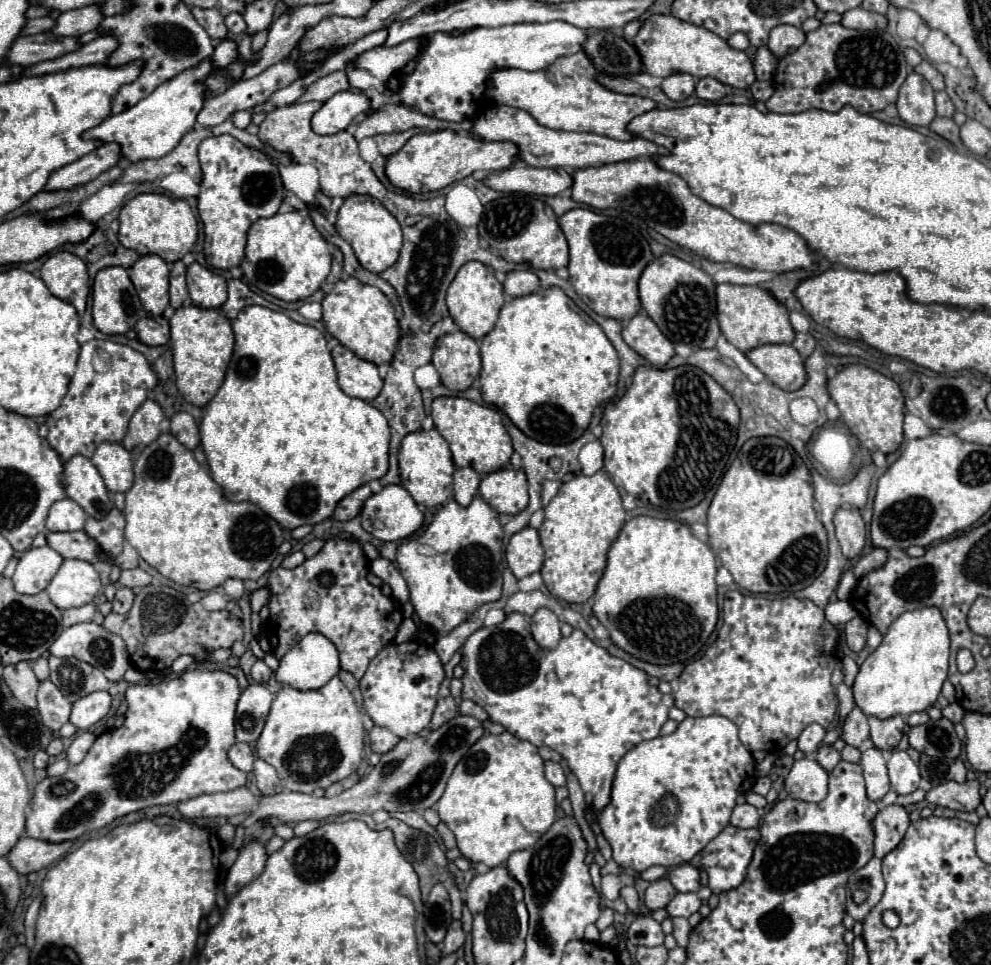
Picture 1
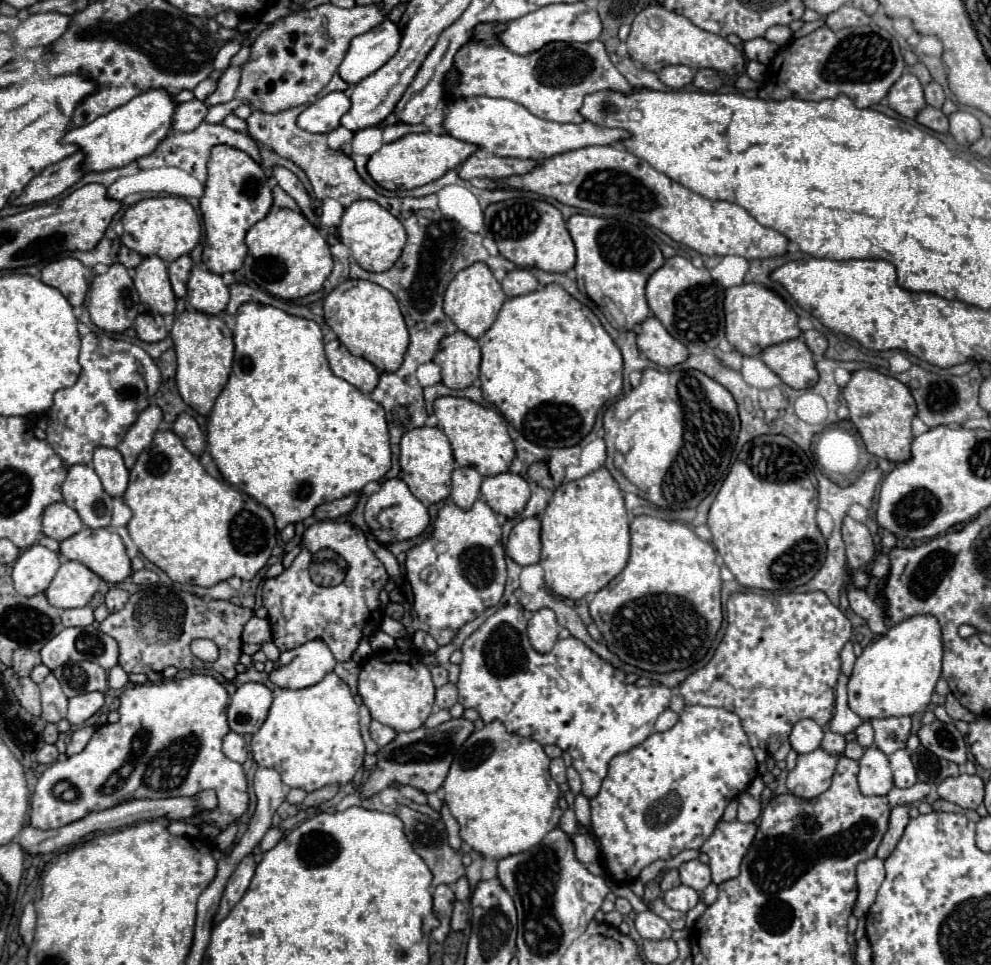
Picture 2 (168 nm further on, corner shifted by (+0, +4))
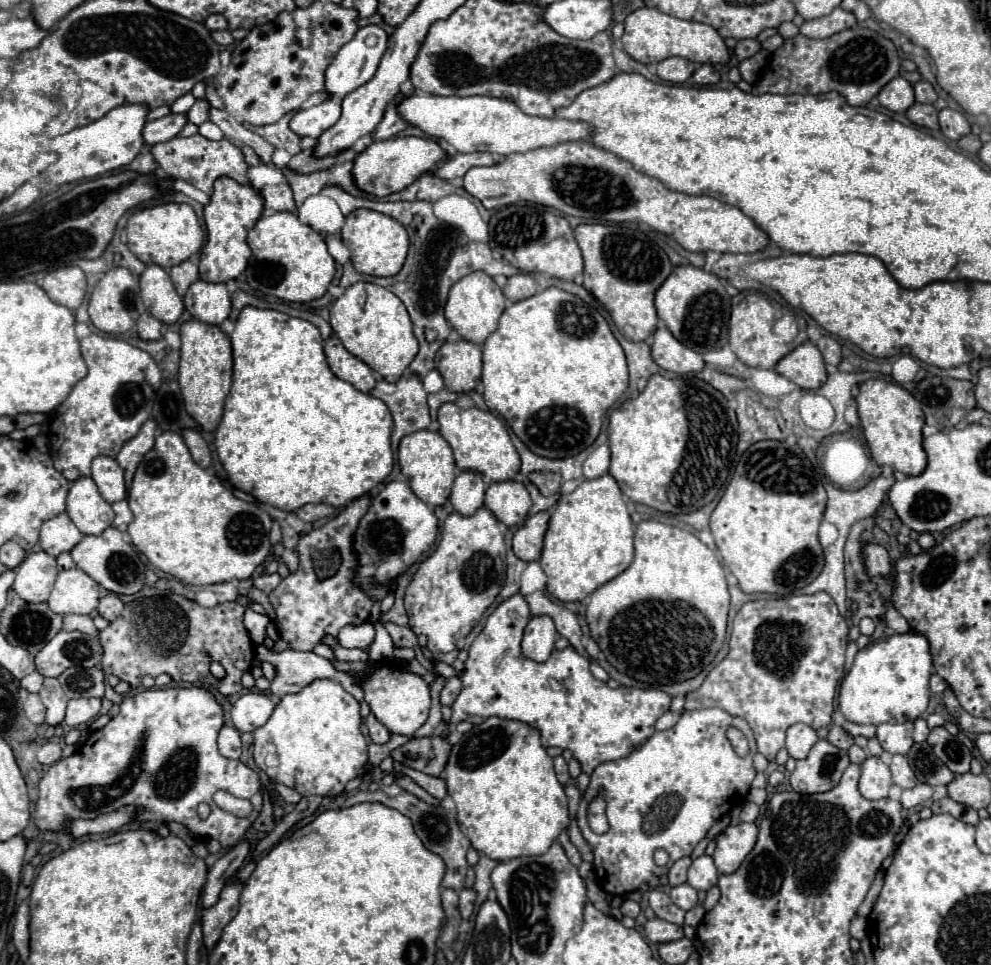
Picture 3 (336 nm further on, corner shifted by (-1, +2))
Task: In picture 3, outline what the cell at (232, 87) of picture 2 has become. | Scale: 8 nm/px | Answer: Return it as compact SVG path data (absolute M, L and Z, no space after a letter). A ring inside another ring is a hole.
M198 99L198 101L190 107L190 111L186 113L186 117L188 117L188 121L194 123L194 125L202 125L204 121L208 121L208 101L206 101L206 99Z

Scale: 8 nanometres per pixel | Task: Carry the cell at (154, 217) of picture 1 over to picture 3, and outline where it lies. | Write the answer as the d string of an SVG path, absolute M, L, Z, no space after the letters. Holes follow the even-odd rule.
M162 203L156 207L136 211L126 225L128 249L142 261L154 263L162 269L170 269L182 261L188 261L194 253L200 251L204 243L204 231L198 223L198 217L190 205Z

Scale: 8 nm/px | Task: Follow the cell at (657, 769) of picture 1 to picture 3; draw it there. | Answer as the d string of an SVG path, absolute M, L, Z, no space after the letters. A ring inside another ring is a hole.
M700 709L700 711L684 711L680 721L674 727L670 727L666 731L656 731L632 755L618 759L618 761L598 765L594 769L594 773L590 775L590 785L588 785L588 789L580 801L578 813L576 813L578 827L584 835L584 839L590 843L592 853L594 853L594 877L596 877L598 885L610 895L626 895L626 893L636 891L642 885L656 887L658 877L668 873L668 869L672 867L674 861L690 855L694 851L694 847L706 837L708 829L712 827L712 823L716 819L730 813L736 805L740 805L742 799L746 801L750 783L756 775L756 771L752 767L754 753L756 753L756 741L754 741L754 735L744 719L732 717L724 709ZM730 725L736 725L750 741L750 753L746 757L738 757L734 753L730 741L726 739L726 729ZM600 787L606 791L608 821L610 821L610 831L604 835L596 835L588 827L588 819L586 819L586 809L590 805L592 797L596 797ZM656 849L668 851L670 863L666 867L658 867L654 863L652 853Z

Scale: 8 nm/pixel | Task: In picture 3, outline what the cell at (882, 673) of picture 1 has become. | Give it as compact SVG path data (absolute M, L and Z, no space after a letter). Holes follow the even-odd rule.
M916 631L892 635L856 653L850 671L840 683L838 709L848 721L858 725L916 721L928 707L930 675L932 657L926 637Z

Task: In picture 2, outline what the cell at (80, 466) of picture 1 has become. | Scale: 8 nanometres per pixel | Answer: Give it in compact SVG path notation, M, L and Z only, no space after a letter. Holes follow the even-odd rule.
M71 465L63 483L63 501L73 507L81 521L91 527L109 527L111 495L105 493L95 469L91 465Z

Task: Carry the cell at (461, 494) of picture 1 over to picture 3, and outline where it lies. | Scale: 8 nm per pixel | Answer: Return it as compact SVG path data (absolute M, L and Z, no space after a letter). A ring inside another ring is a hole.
M460 471L450 493L450 503L460 515L476 513L484 503L486 483L482 481L480 473L474 471Z

